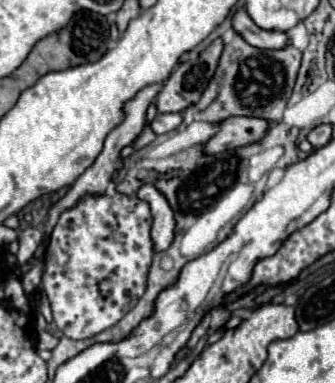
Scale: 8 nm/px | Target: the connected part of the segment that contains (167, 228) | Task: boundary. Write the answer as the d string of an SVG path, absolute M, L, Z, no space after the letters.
M144 184L136 196L148 200L152 208L152 216L154 216L152 240L154 240L156 250L166 250L174 240L174 226L176 226L174 210L170 208L166 196L152 184Z

